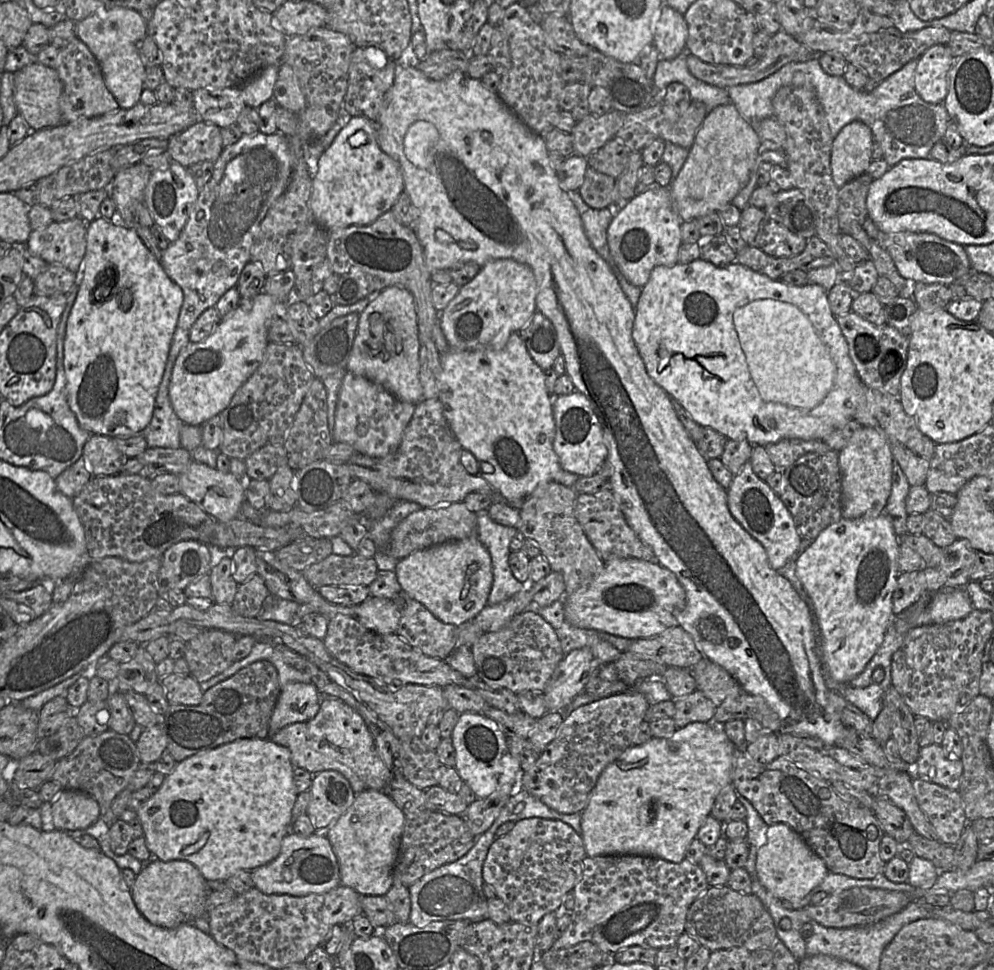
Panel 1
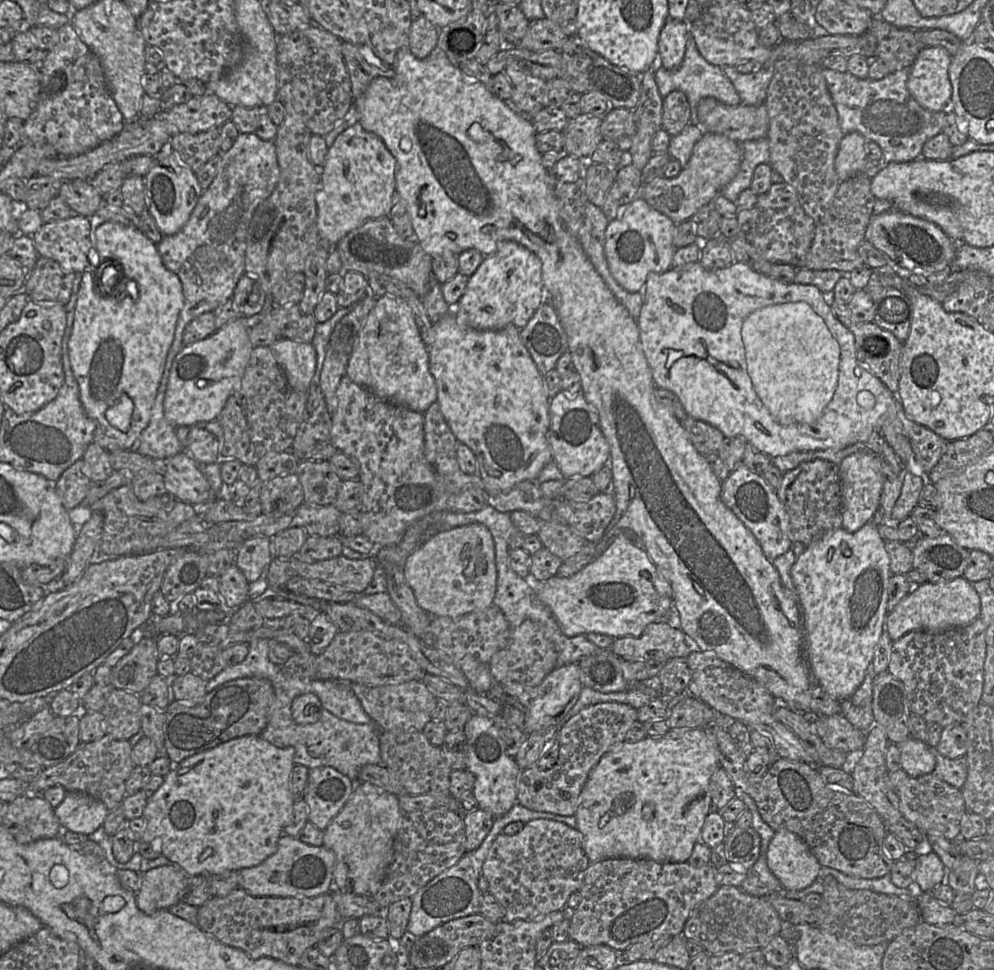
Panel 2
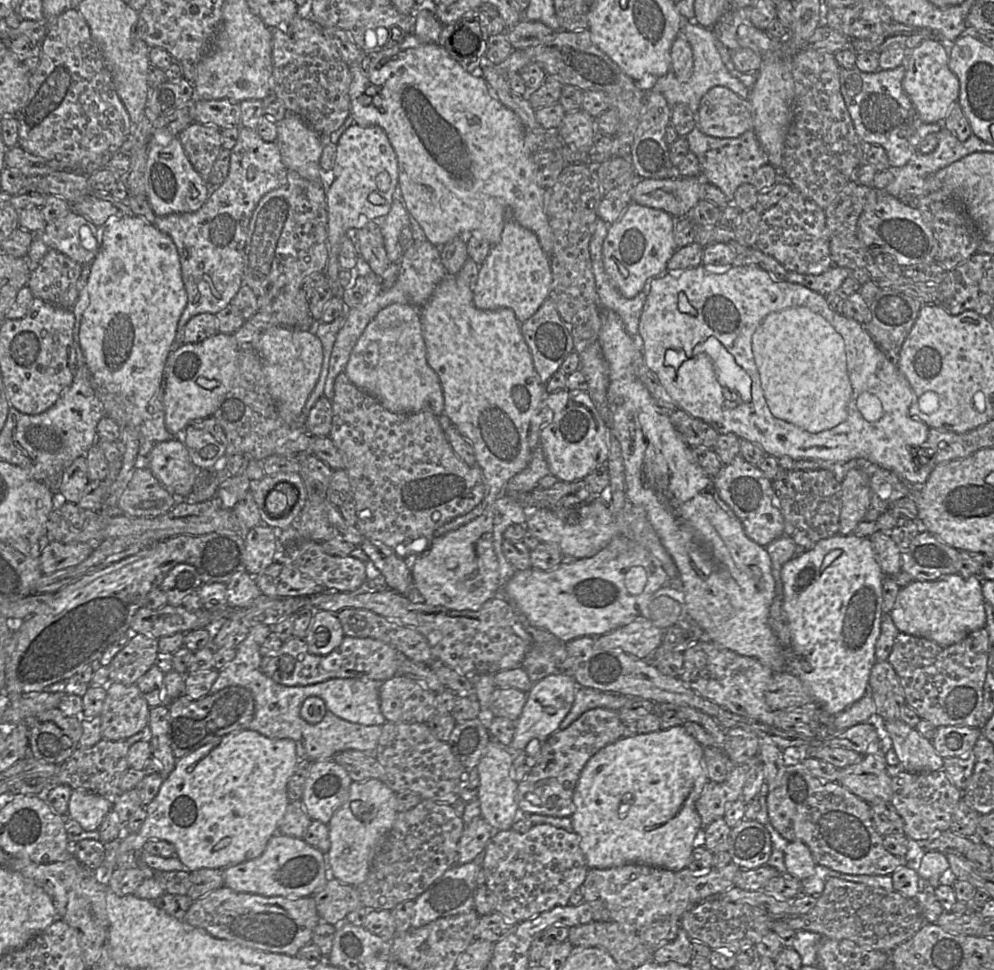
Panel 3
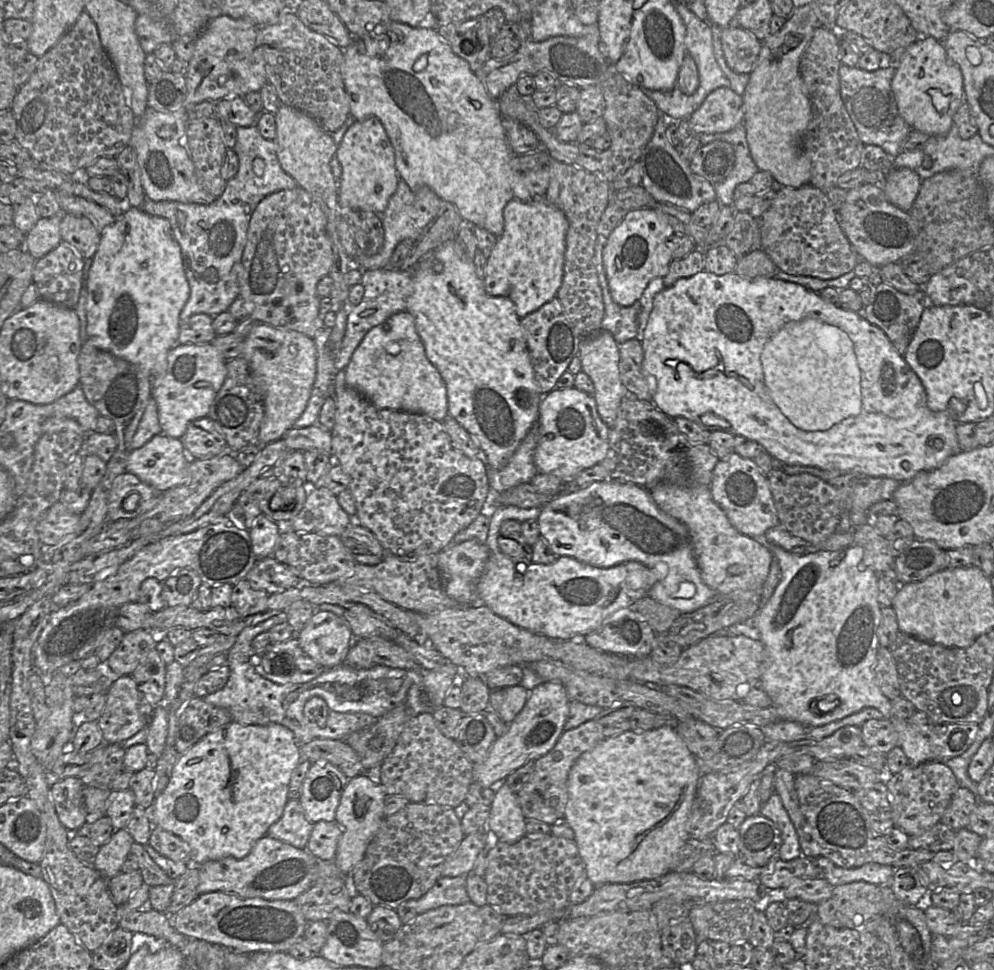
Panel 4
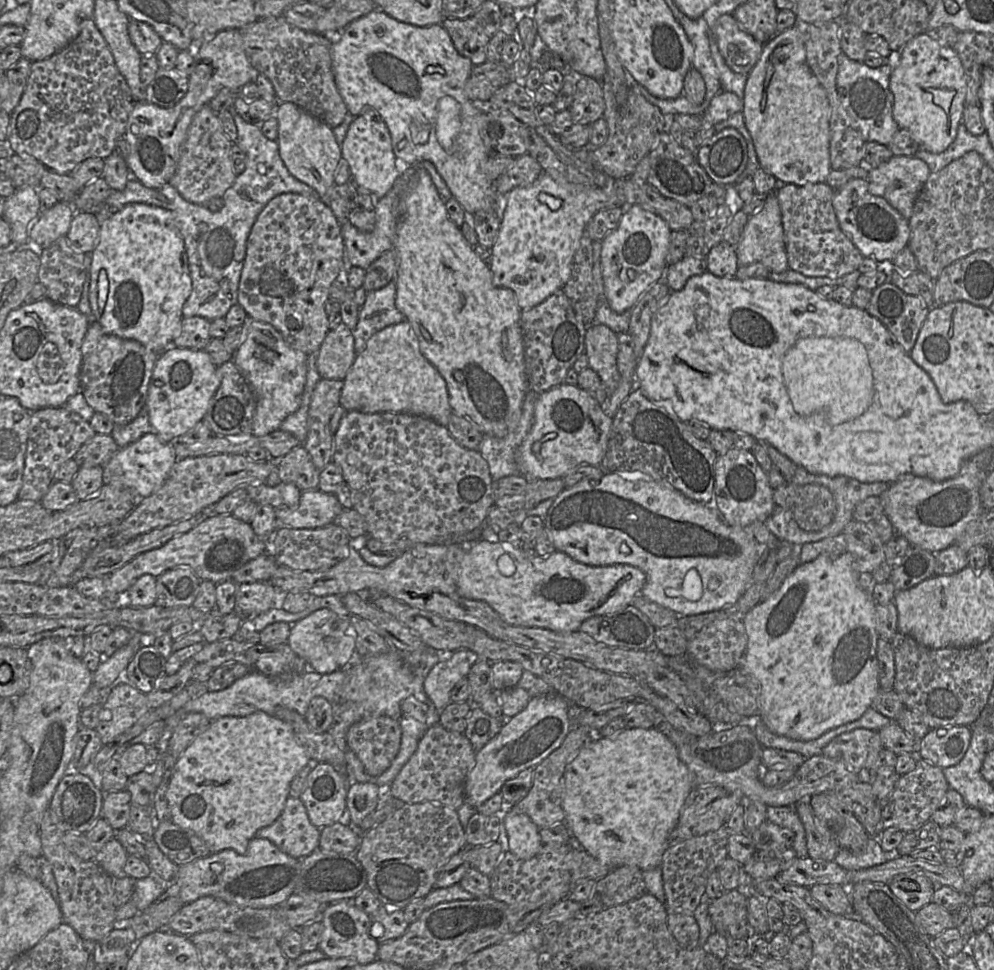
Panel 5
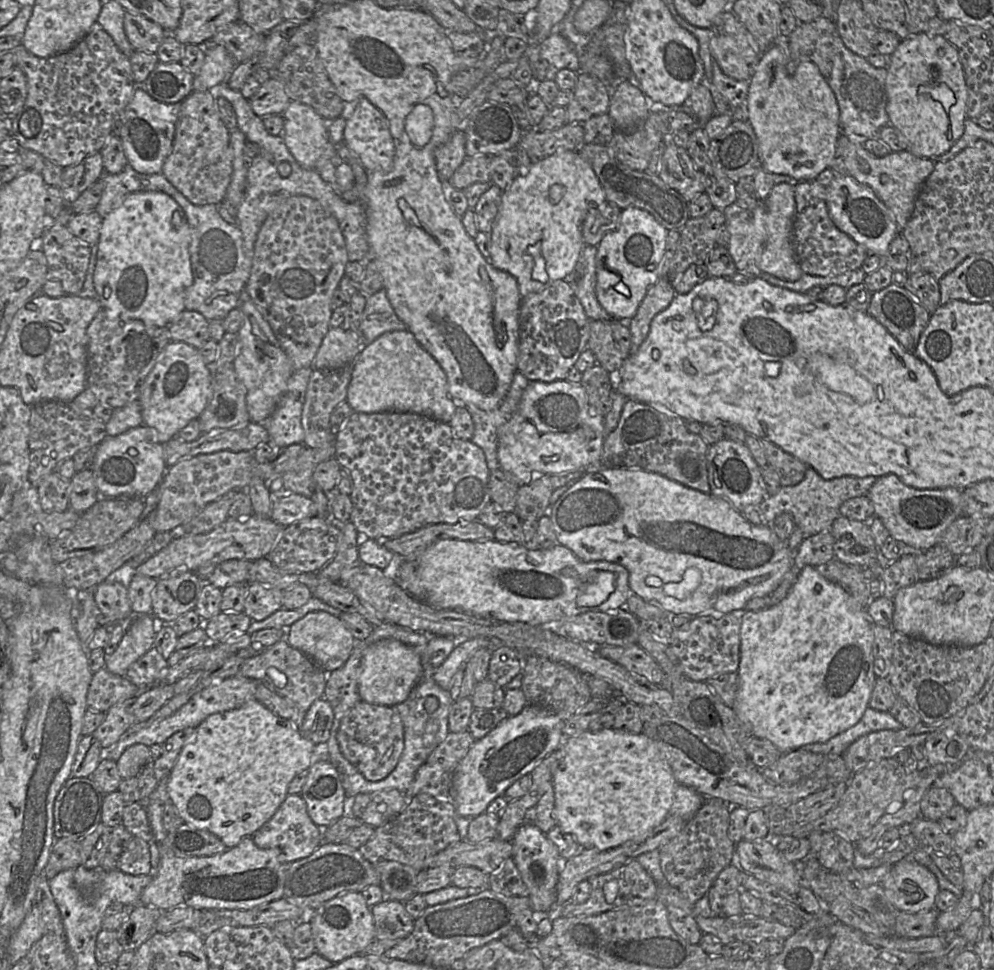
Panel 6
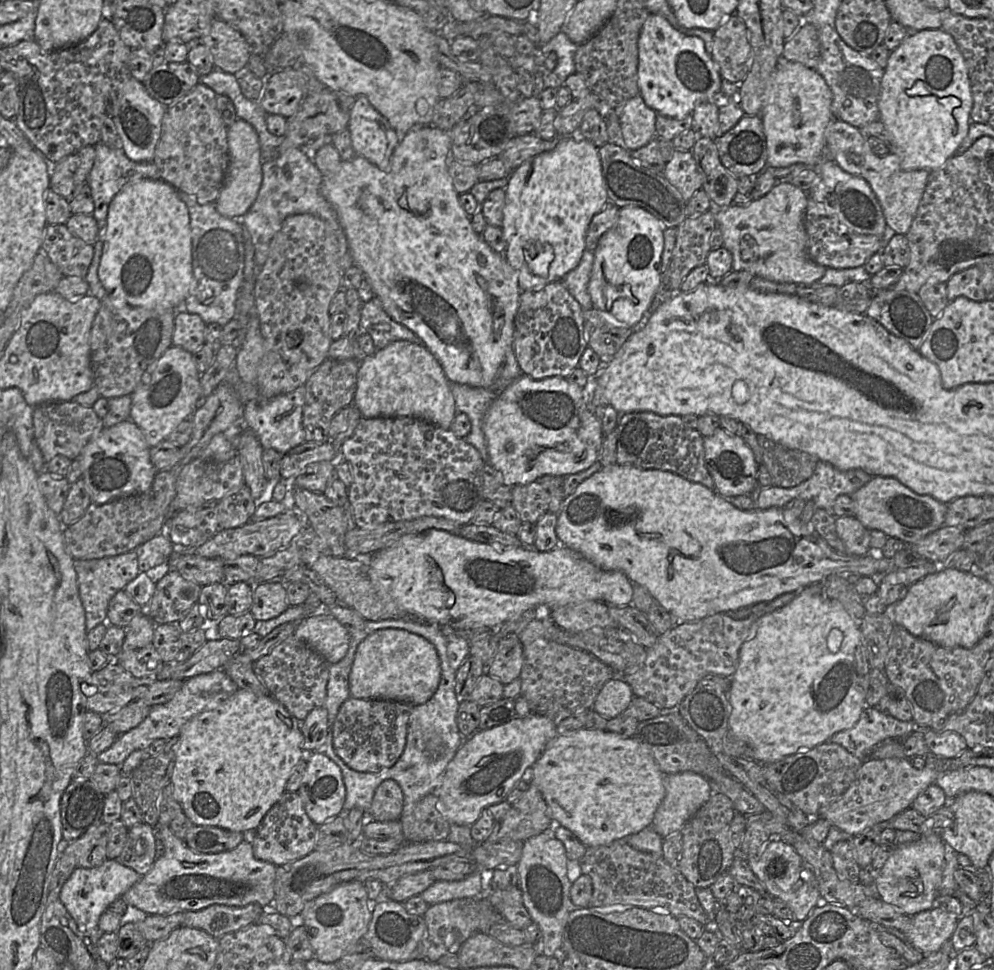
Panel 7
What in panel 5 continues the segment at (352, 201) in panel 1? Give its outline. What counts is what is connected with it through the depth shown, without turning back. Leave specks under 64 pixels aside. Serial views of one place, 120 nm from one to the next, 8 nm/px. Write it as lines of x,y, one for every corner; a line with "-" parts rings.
371,107
354,117
341,144
341,154
342,161
348,164
352,181
369,191
375,199
384,197
390,191
399,178
403,164
400,159
396,159
390,132
384,120

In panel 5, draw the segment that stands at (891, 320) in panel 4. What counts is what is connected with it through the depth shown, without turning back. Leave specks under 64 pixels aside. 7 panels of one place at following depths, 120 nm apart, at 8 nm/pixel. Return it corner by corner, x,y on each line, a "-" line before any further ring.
886,281
872,291
866,311
879,319
904,351
910,353
930,307
922,298
906,294
890,281

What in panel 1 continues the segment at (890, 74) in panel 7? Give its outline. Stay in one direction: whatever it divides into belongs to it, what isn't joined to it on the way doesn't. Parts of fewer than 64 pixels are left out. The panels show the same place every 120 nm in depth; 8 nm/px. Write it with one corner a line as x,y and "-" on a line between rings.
944,44
931,46
918,58
914,74
915,90
925,102
944,102
948,92
948,71
953,62
954,57

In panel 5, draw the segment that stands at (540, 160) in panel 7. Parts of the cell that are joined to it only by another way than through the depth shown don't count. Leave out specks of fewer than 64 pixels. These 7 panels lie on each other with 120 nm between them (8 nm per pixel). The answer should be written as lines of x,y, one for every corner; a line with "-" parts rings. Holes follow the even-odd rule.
542,172
531,185
512,189
507,194
498,235
491,248
492,283
513,290
522,311
541,304
569,280
580,239
594,214
622,205
614,189
556,182
546,172
-
542,192
560,199
561,206
551,210
539,200

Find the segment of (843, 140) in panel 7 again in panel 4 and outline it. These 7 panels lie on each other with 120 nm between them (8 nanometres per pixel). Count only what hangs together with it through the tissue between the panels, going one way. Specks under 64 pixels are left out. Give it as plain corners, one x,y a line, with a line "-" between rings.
894,168
886,174
882,189
890,203
904,211
910,211
922,181
920,176
909,168

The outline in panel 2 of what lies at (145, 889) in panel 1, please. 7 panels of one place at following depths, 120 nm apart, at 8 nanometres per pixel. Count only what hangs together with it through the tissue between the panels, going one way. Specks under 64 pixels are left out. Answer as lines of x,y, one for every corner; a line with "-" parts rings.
173,863
146,871
141,874
141,886
135,893
137,907
147,915
167,910
180,901
180,893
187,886
188,877

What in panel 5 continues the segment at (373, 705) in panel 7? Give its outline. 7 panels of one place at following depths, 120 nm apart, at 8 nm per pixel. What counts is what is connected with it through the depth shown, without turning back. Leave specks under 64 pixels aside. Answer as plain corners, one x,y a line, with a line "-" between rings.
378,716
354,723
347,731
346,742
366,773
379,776
397,756
401,736
398,721
389,716

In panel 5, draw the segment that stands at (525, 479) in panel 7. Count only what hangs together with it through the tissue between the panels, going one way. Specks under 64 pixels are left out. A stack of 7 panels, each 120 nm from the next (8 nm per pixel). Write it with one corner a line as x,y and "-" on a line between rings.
563,383
537,394
532,427
516,452
519,474
528,480
562,479
582,465
599,466
611,425
603,407
578,385

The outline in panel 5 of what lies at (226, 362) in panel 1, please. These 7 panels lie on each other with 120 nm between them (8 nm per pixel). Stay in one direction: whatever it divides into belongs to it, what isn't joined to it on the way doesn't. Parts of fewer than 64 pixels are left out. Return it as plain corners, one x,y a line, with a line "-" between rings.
175,348
156,360
146,399
149,422
163,442
173,443
203,420
220,381
217,367
204,350

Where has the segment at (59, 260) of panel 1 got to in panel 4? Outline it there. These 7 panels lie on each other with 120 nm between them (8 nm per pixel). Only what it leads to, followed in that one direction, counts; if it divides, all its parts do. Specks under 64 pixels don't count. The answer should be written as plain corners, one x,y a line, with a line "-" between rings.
63,213
60,235
62,242
68,243
83,259
93,258
100,242
96,226
82,214

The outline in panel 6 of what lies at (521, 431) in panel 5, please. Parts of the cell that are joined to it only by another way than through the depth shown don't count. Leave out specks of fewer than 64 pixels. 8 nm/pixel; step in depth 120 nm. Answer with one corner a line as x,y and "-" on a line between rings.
516,371
501,405
493,411
483,411
473,404
459,404
465,406
472,417
474,434
471,442
483,450
490,472
500,469
497,458
499,430
517,410
521,396
529,383
528,379

